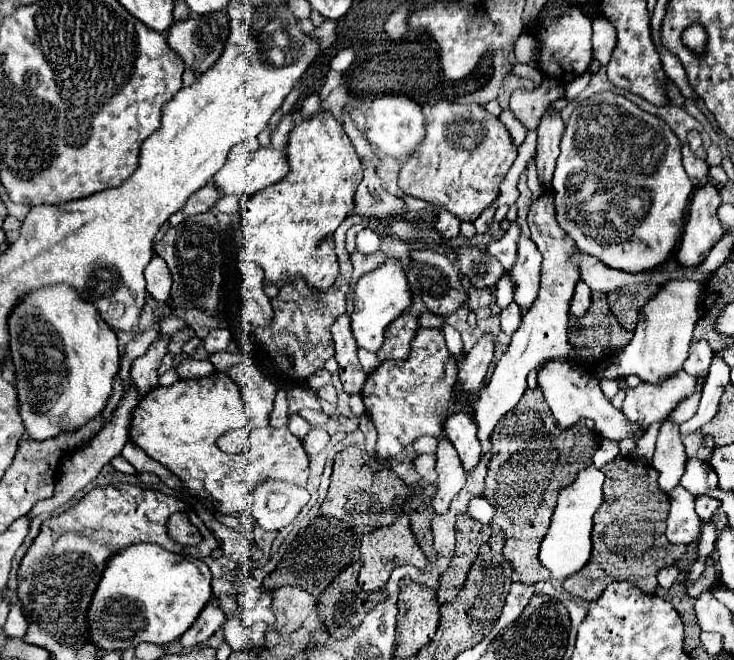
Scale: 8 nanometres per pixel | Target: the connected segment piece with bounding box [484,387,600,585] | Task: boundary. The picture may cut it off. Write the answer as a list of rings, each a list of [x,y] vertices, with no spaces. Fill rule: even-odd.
[[[540,387],[528,389],[520,403],[494,427],[484,497],[496,507],[494,523],[506,533],[504,557],[512,563],[522,583],[534,585],[548,579],[548,569],[540,563],[538,551],[548,531],[556,497],[562,487],[576,479],[582,467],[592,465],[592,455],[598,447],[598,433],[586,429],[584,421],[572,429],[558,427]]]

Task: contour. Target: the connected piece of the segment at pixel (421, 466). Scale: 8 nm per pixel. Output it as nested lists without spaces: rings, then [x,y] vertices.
[[[418,455],[416,457],[416,471],[418,471],[418,475],[424,479],[424,481],[428,481],[428,483],[436,483],[436,469],[434,469],[434,465],[436,465],[436,455]]]

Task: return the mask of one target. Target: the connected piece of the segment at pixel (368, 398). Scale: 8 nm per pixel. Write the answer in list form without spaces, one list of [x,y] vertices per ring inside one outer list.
[[[420,327],[412,341],[412,355],[406,363],[382,361],[380,367],[368,375],[362,399],[366,413],[378,431],[376,453],[382,457],[396,457],[406,445],[412,445],[422,435],[438,437],[442,433],[444,407],[452,397],[452,383],[456,381],[456,359],[446,349],[440,329]]]

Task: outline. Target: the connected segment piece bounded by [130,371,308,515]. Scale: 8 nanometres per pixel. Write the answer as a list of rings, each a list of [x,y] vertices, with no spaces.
[[[218,371],[202,379],[180,379],[170,387],[154,387],[132,415],[130,441],[182,481],[180,495],[184,499],[206,499],[222,515],[242,513],[248,507],[252,487],[256,487],[260,479],[272,477],[296,485],[306,485],[308,479],[308,455],[302,441],[289,429],[252,429],[242,451],[236,455],[218,449],[216,441],[220,435],[230,429],[248,427],[242,405],[238,383]]]

